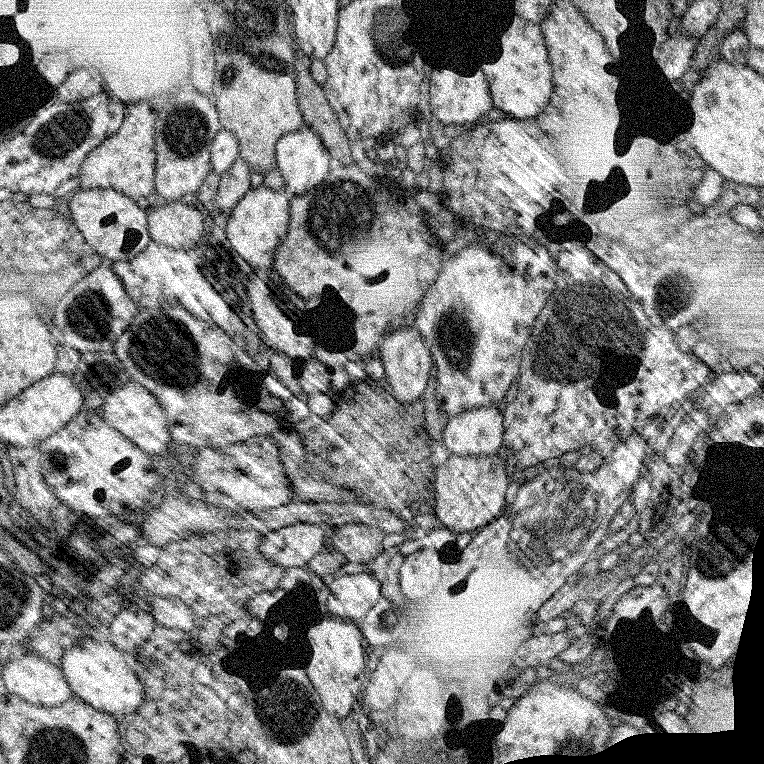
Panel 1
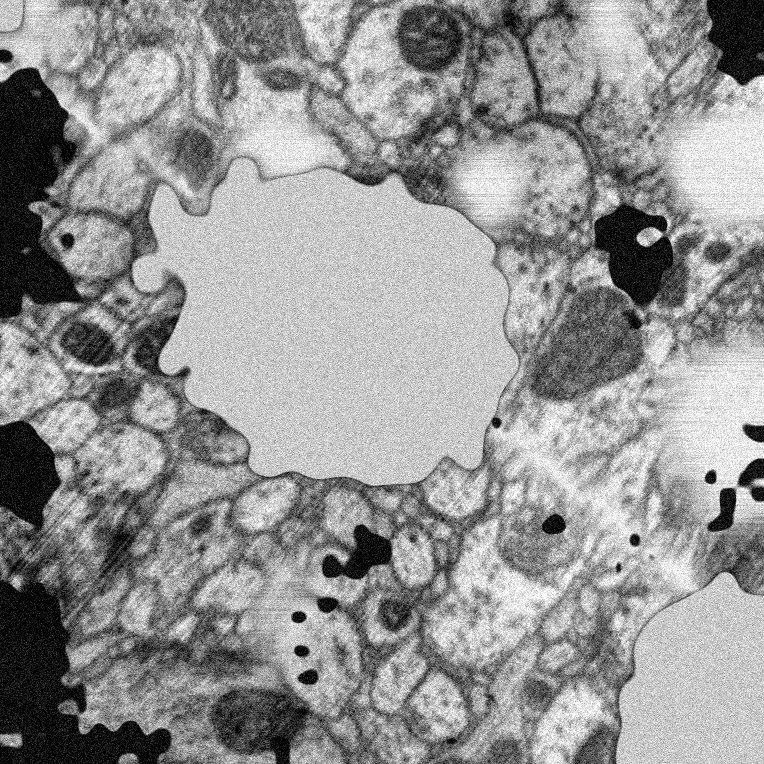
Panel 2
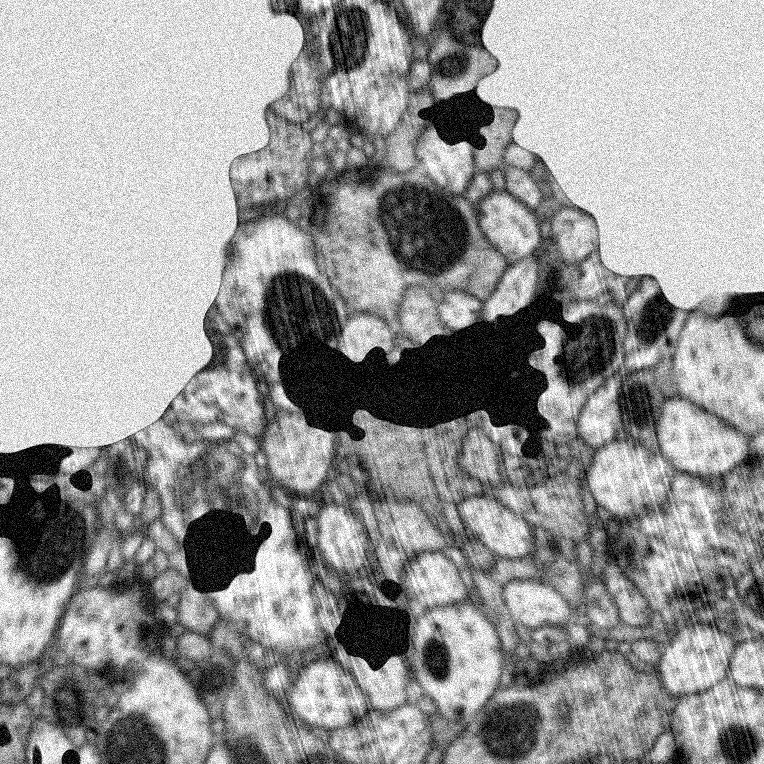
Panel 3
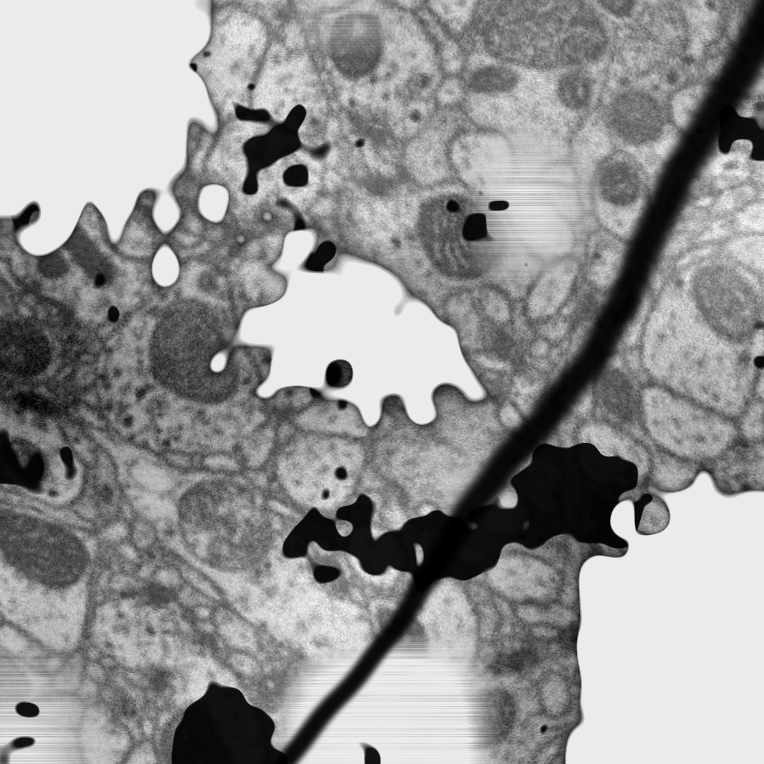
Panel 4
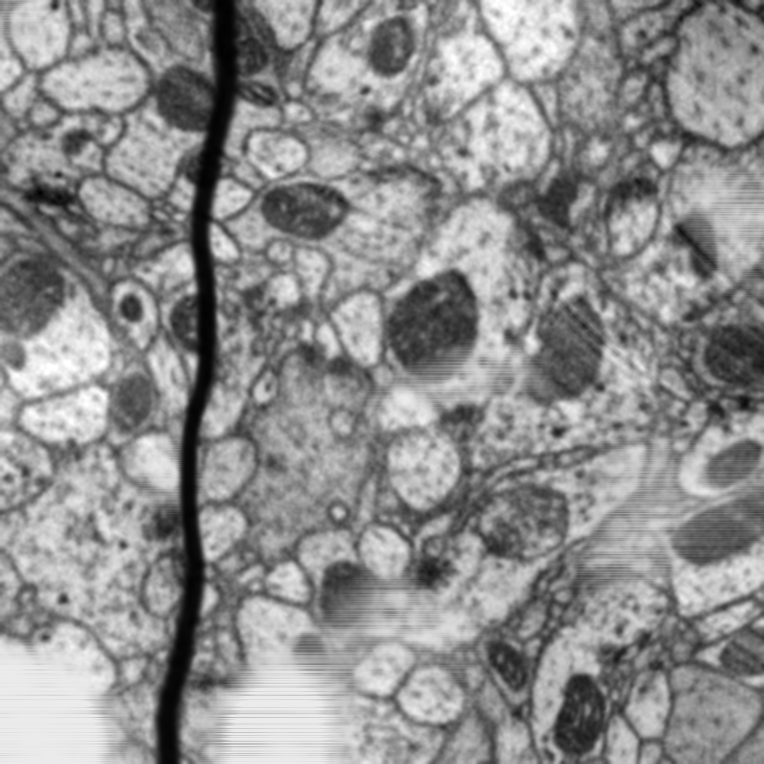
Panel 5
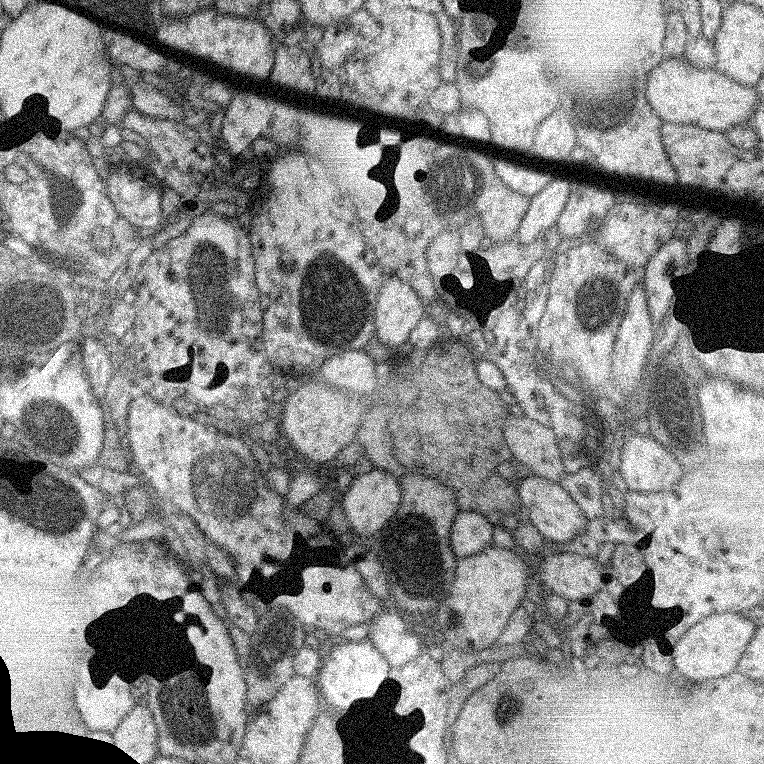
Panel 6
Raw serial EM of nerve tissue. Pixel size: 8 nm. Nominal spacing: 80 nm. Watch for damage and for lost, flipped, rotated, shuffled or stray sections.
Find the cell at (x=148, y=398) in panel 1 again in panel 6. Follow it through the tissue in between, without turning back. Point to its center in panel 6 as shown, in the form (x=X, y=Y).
(x=636, y=333)

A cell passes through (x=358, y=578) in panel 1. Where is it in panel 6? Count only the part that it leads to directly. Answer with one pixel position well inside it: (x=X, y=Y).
(x=472, y=532)

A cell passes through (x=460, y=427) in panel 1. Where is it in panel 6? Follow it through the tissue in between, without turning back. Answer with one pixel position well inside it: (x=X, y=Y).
(x=352, y=370)

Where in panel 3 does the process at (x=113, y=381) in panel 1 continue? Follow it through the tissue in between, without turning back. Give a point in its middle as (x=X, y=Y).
(x=639, y=404)

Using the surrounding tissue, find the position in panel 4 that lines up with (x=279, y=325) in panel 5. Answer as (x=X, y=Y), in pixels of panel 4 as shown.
(x=497, y=368)

